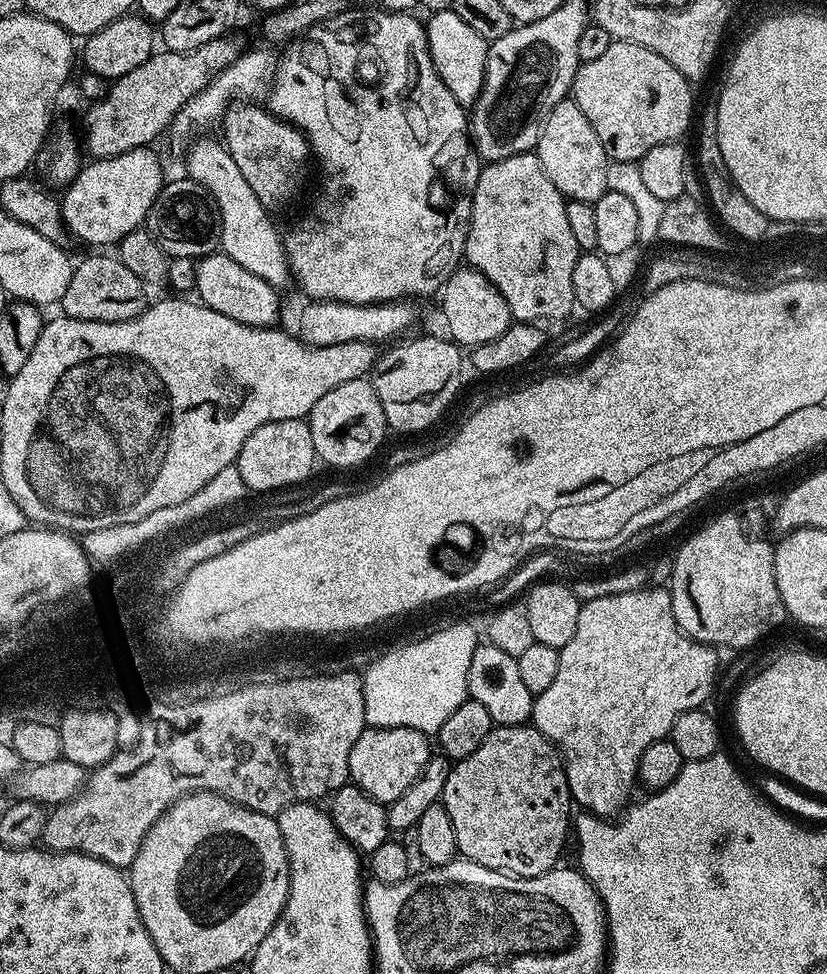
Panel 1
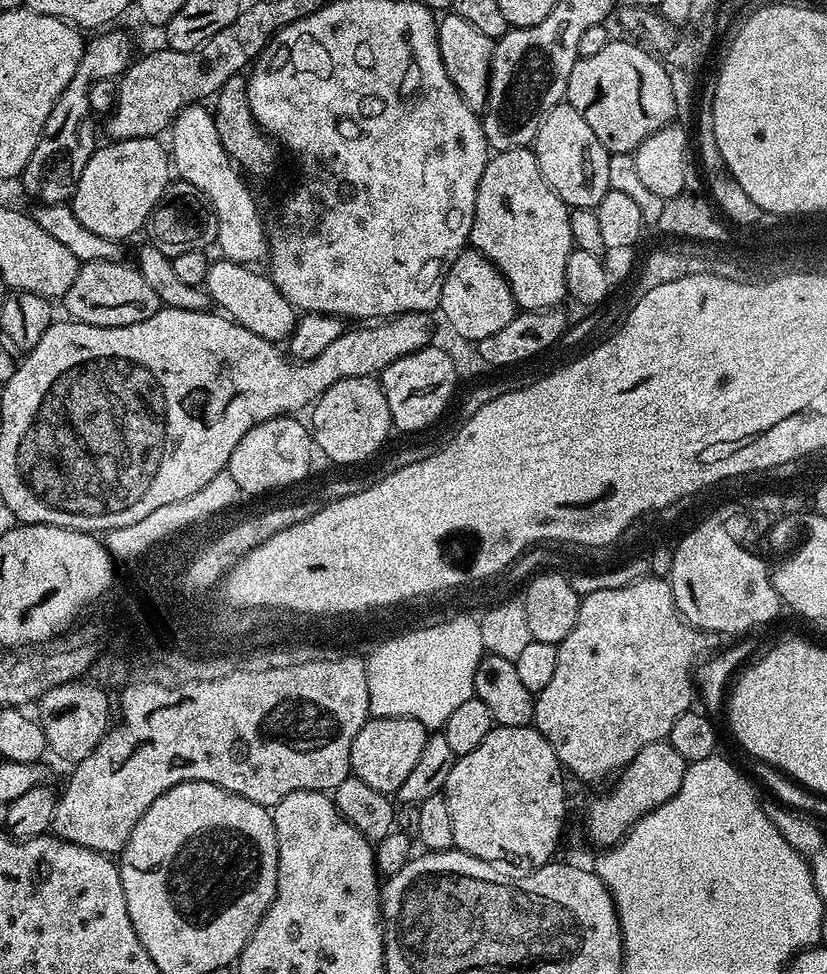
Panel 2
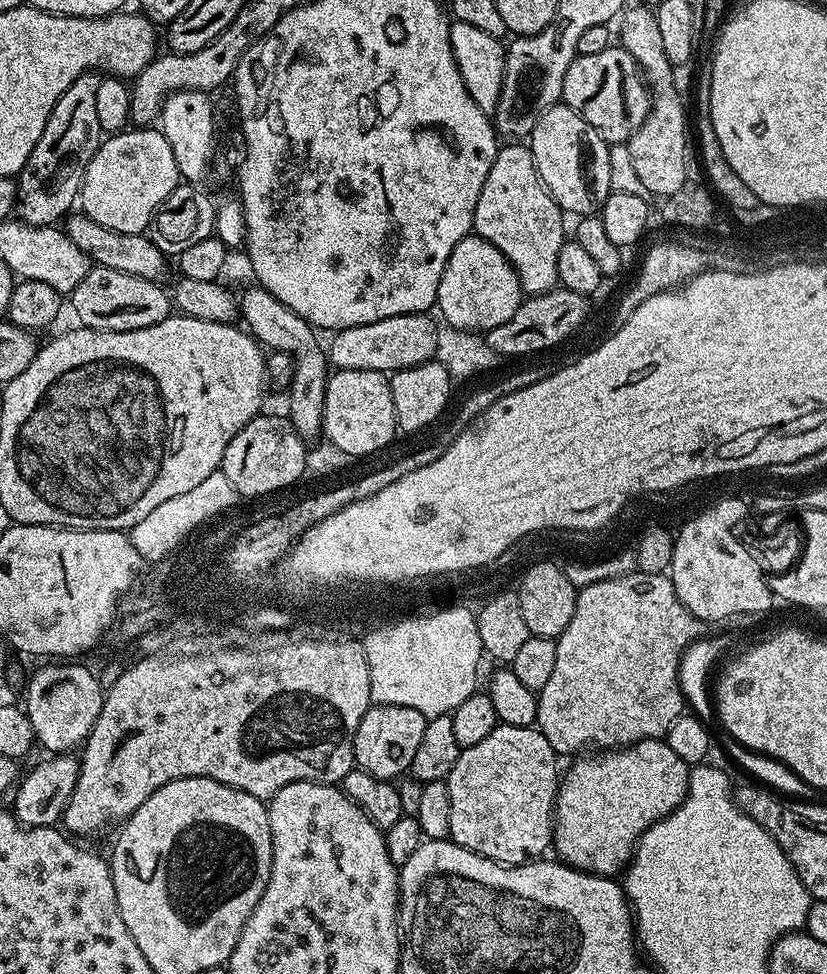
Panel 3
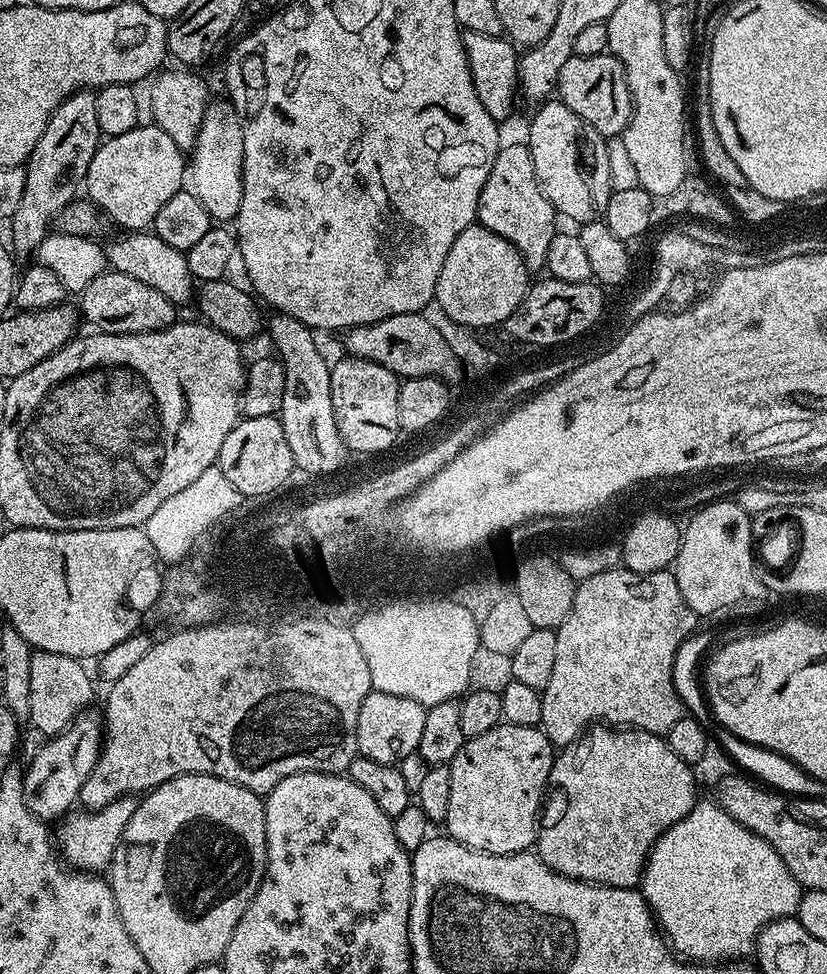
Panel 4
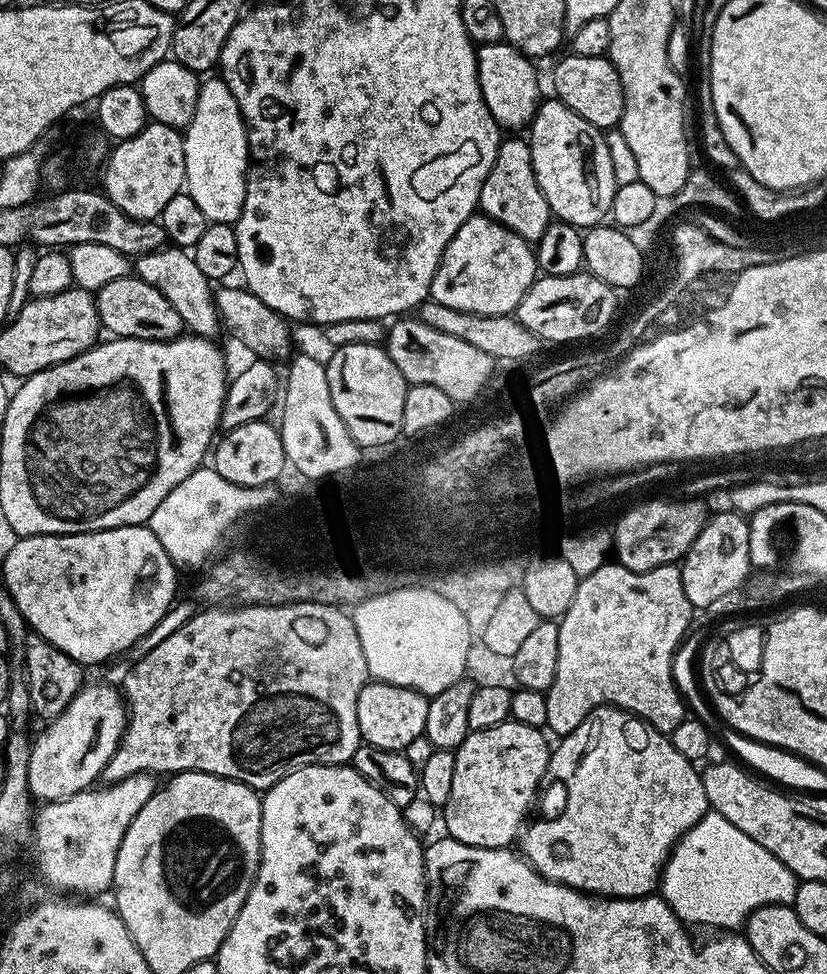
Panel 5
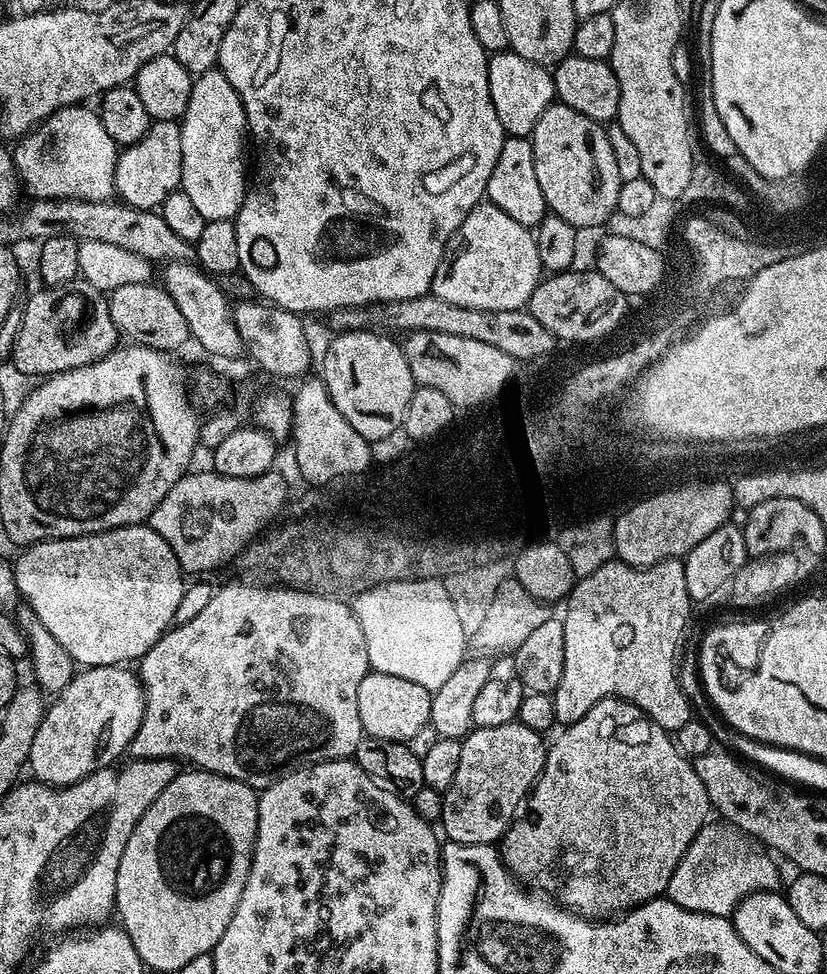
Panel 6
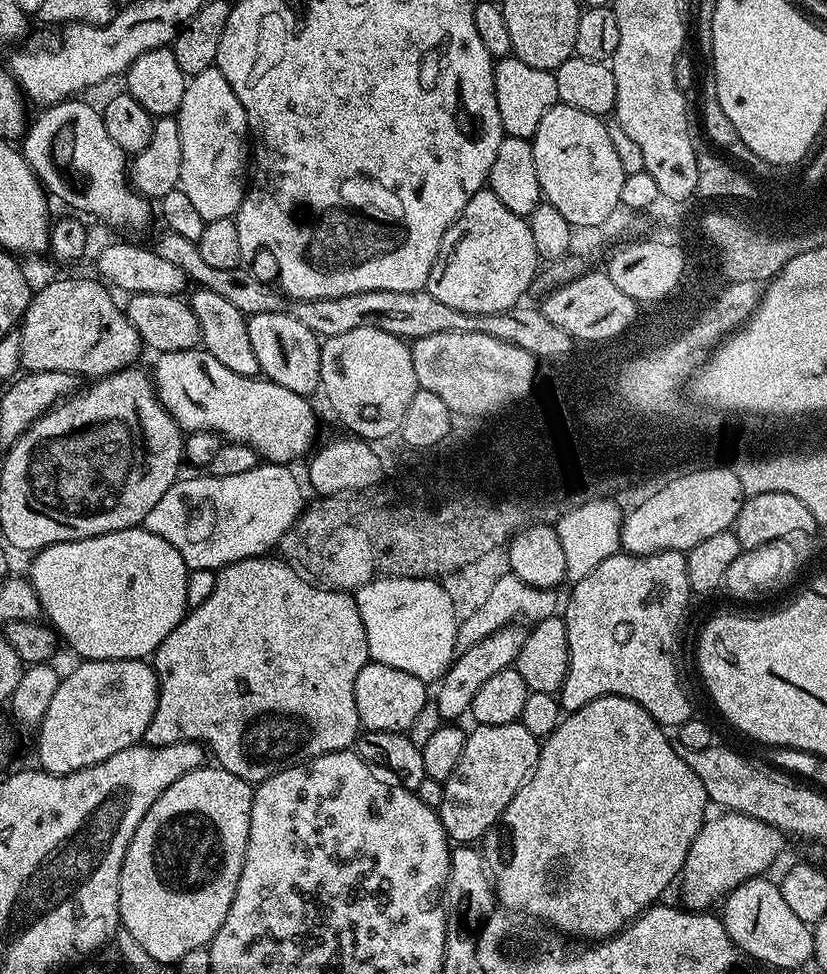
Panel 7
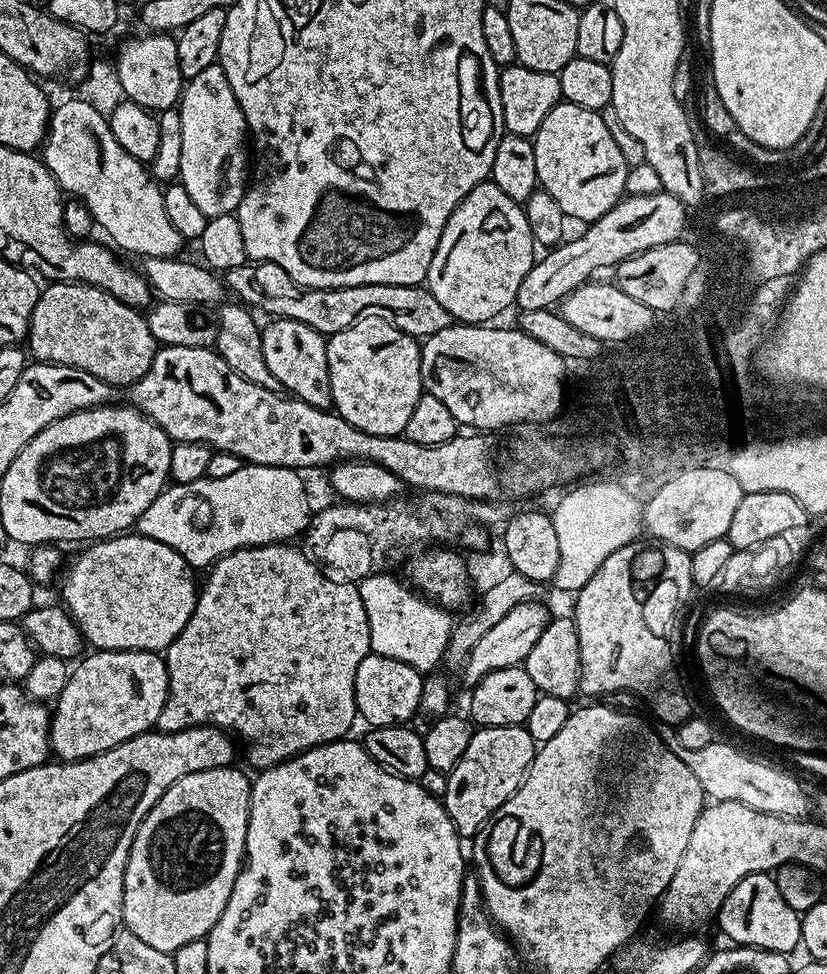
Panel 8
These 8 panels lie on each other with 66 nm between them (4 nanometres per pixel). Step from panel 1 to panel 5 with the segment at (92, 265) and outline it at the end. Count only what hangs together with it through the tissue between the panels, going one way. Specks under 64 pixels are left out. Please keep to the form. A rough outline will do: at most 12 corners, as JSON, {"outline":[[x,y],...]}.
{"outline":[[129,274],[95,293],[100,327],[116,338],[175,340],[178,310]]}

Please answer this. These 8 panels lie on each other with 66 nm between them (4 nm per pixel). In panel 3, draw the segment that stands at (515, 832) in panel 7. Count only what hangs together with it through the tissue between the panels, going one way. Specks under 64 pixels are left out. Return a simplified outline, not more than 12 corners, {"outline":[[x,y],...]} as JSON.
{"outline":[[663,739],[584,754],[556,789],[551,847],[616,878],[688,797]]}

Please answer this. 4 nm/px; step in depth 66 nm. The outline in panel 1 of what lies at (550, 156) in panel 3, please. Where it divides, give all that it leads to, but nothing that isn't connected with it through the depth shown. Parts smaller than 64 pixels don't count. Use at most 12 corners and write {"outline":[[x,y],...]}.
{"outline":[[572,99],[534,151],[568,200],[608,191],[608,155]]}

